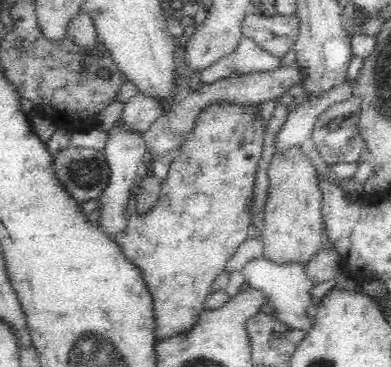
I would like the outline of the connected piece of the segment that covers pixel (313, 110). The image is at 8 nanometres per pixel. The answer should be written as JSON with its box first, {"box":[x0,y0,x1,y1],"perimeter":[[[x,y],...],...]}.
{"box":[274,79,357,155],"perimeter":[[[346,79],[341,85],[335,86],[317,97],[309,98],[295,110],[288,113],[284,123],[274,137],[274,155],[291,148],[300,147],[302,142],[311,138],[318,117],[331,104],[346,100],[351,96],[351,88],[356,91],[357,84]]]}

